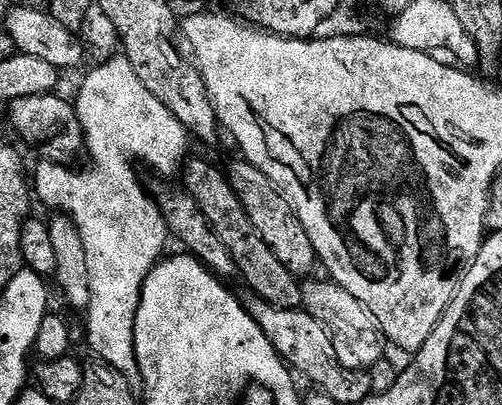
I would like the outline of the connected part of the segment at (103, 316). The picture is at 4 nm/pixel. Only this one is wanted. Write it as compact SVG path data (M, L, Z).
M124 55L110 56L90 73L84 74L75 108L82 124L84 148L93 160L93 166L72 173L68 164L42 160L31 181L35 186L36 200L38 197L47 208L57 209L53 211L70 217L79 231L79 239L83 239L83 251L87 251L87 271L91 274L91 303L84 317L92 356L115 367L115 371L119 371L129 385L137 387L141 385L141 372L135 355L135 319L147 275L162 260L166 252L165 239L170 234L156 200L146 187L144 189L137 182L137 173L129 157L150 165L157 173L173 173L180 167L189 149L191 134L185 130L183 123L179 123L179 119L175 119L175 115L171 115L171 111L167 111L167 107L163 107L163 103L159 103L159 99L155 99L155 95L151 95L151 91L147 91L147 87L143 87L143 79L135 75L135 67L131 67L129 58Z

